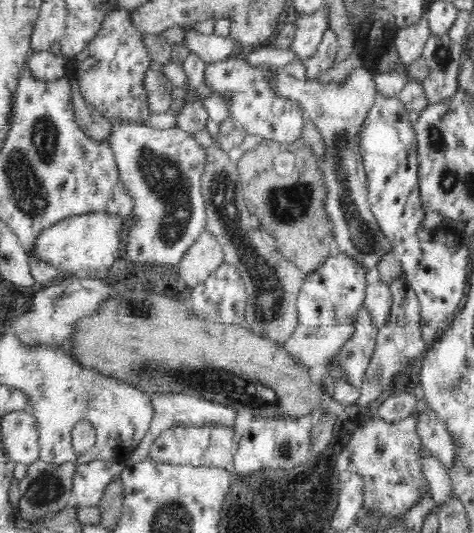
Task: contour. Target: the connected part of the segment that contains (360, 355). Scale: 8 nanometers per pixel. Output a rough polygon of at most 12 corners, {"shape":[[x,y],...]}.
{"shape":[[364,307],[354,336],[337,360],[361,387],[375,353],[380,328]]}

